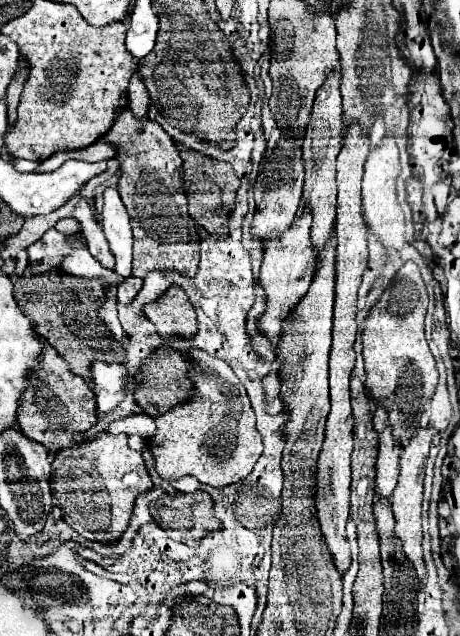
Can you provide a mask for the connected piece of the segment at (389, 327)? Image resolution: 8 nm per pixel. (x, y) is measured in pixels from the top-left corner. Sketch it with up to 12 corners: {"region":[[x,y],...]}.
{"region":[[407,261],[363,321],[369,397],[413,435],[439,379]]}

